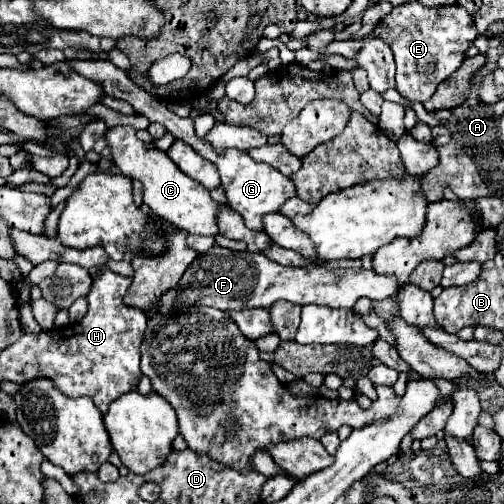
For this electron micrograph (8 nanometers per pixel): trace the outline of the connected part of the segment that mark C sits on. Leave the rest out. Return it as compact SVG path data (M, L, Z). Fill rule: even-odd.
M116 126L106 132L106 140L112 148L112 158L116 162L116 168L122 170L132 180L140 180L144 186L144 204L158 216L162 216L166 222L174 224L176 228L200 234L200 236L218 236L218 204L210 198L210 192L200 184L188 178L178 166L168 158L166 152L154 148L148 150L144 142L136 138L136 130L132 126Z

